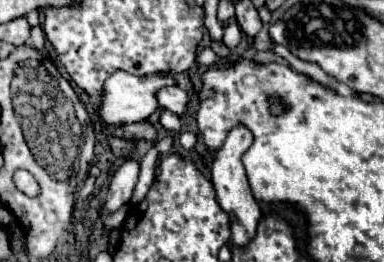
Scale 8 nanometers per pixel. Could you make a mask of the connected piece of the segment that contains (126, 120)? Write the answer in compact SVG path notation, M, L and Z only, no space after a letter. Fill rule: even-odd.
M115 72L105 84L105 98L101 102L99 114L107 124L131 124L147 120L157 108L157 92L165 86L177 86L177 78L169 74L151 74L151 76L129 76L127 72Z

